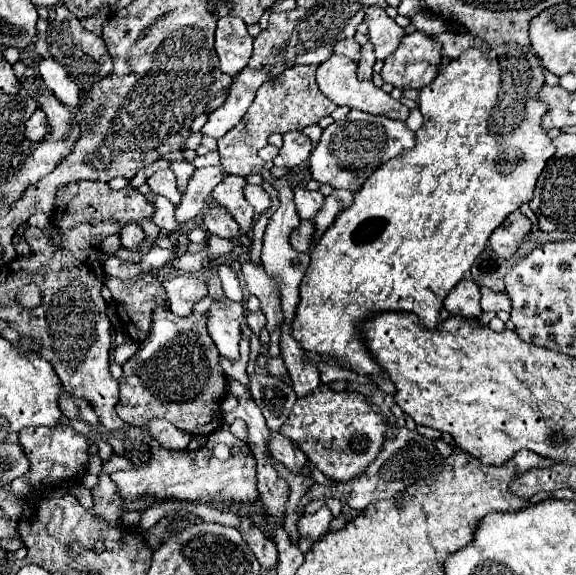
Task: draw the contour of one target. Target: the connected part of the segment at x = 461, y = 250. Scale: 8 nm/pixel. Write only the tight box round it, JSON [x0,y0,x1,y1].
[292,42,554,376]

